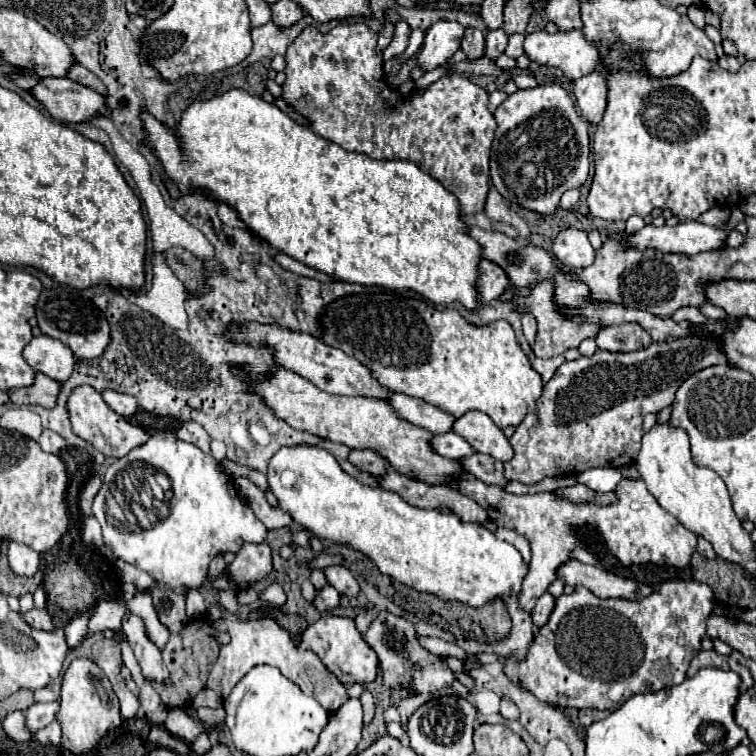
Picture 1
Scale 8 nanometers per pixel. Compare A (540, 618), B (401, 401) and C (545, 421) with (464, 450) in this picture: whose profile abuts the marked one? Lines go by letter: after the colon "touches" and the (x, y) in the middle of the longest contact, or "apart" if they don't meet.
A: apart
B: touches (443, 432)
C: apart

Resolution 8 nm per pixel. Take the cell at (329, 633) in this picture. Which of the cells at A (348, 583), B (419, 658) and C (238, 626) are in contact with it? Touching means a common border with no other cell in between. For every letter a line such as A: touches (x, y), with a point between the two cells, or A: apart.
A: apart
B: touches (370, 648)
C: touches (323, 664)

